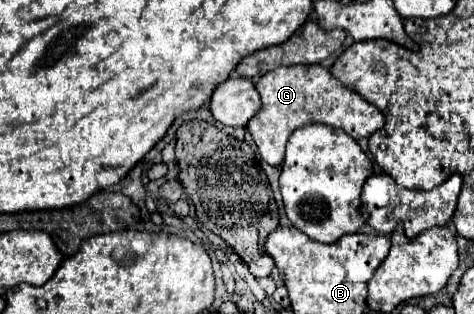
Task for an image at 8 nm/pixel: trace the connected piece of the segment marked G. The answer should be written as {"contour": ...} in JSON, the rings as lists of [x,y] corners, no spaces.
{"contour":[[[320,64],[276,68],[256,80],[256,90],[262,98],[262,110],[248,122],[246,128],[252,134],[260,156],[272,166],[280,166],[290,134],[306,124],[328,124],[360,140],[380,130],[386,122],[384,114],[376,106],[360,98],[354,90],[348,90]]]}

